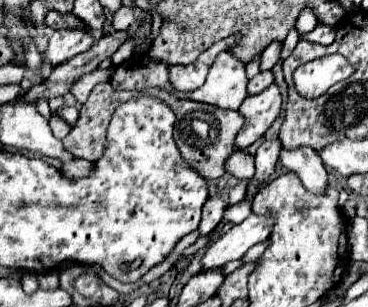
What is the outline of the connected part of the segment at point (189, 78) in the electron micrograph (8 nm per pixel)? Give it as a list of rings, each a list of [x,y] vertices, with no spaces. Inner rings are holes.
[[[226,39],[226,41],[220,41],[216,45],[212,45],[208,51],[204,51],[196,63],[190,63],[190,65],[172,65],[170,67],[170,81],[176,89],[180,91],[194,91],[198,89],[206,75],[208,75],[208,69],[210,69],[210,63],[214,61],[214,57],[226,49],[228,45],[232,43],[232,39]]]

